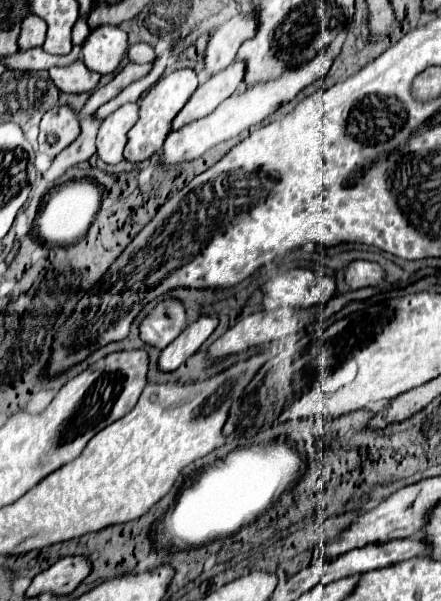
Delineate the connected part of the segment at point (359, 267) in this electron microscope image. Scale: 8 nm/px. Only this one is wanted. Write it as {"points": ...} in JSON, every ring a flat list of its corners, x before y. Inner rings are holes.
{"points":[[350,261,350,263,346,263,342,267,342,273,344,273,344,281,352,289,376,285,384,277,382,267,378,263,374,263,374,261]]}

